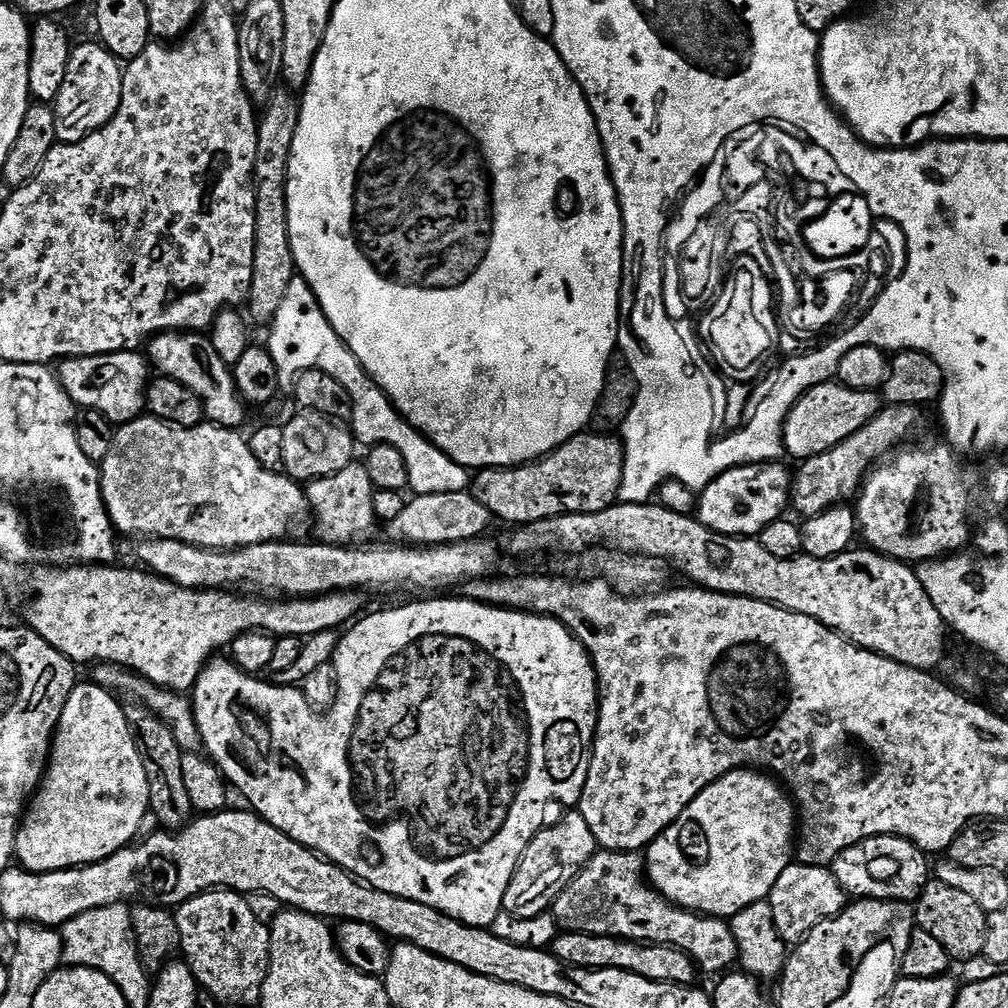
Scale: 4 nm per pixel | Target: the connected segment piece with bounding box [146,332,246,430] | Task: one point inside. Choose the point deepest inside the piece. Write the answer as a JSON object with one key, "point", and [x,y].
{"point":[188,357]}

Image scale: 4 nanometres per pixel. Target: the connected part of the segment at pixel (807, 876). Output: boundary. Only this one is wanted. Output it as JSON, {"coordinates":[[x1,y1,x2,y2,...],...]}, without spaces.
{"coordinates":[[793,862,786,870,782,870,782,878,778,878,774,886,770,903,774,914,774,926,778,934,784,939,785,945,795,946,807,938,810,930,814,930,814,926,844,911,846,893,836,875,828,868]]}

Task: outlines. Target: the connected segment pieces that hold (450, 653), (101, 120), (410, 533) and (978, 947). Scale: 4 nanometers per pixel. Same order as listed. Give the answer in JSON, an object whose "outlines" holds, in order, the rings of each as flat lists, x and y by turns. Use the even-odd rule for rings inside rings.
{"outlines":[[[459,599,424,600,421,604,404,604,401,608,388,608,385,612,376,612,373,616,366,617,367,615,365,615,363,618,357,619,343,633,340,640,338,663,335,665,338,691,336,693,336,701,327,709,328,717,319,716,316,713,319,711,304,697,303,691,299,687,281,686,275,682,267,684,264,678,257,678,255,675,243,672,235,662,228,658,225,658,225,660,216,658,205,664,204,671,200,673,200,677,196,680,194,711,203,751,216,761,217,766,224,773,224,779,228,781,229,785,235,791,237,788,252,803,249,805,251,811,255,812,256,815,273,824,278,830,282,830,282,834,294,838,294,842,298,842,302,847,315,852,317,856,322,856,332,864,337,864,339,868,345,868,348,873,355,876,357,880,367,884,370,888,377,888,386,894,394,894,398,898,422,902,422,906,434,906,434,910,438,910,455,920,460,920,471,928,491,929,500,912,504,911,506,890,510,886,512,875,516,873,517,866,520,865,524,852,530,846,532,839,540,833,540,829,545,827,546,821,549,819,549,817,547,818,548,807,551,806,552,800,557,800,560,804,572,804,568,806,576,806,580,803,582,790,586,786,586,778,588,777,590,762,592,761,592,743,596,740,596,723,600,717,600,683,596,680,596,667,592,665,588,651,582,647,580,641,572,635,572,631,560,620,556,620,552,616,538,616,530,612,513,612,511,608,497,608,491,604,482,604,478,600]],[[77,43,70,54,66,68,66,82,54,101,56,114,56,139,61,144,78,144,91,132,98,132,116,117,122,102,124,68,113,52,103,44]],[[466,491,458,494,413,495,405,503,402,514,398,514,398,518,391,520,387,528,389,534,396,539,393,541,403,542,408,546,443,546,445,544,465,544,467,540,481,539,485,535,484,531,491,524,494,524,494,518,490,510,486,510,486,506,482,506,482,502,478,502,478,498,474,498,471,491]],[[933,879,915,901,916,927,926,930,933,938,938,938,942,946,946,946,949,957,956,960,972,960,983,957,988,933,988,913,970,898,970,894,962,894,962,890,954,890,954,886,946,886,941,880]]]}

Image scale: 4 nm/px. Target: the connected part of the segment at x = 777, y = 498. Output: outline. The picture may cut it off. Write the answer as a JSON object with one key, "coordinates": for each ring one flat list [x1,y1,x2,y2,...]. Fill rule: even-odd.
{"coordinates":[[780,462,746,464,743,468,731,468,723,472,714,483,699,493,700,523,724,536,759,537,760,532,770,526,770,522,785,515,784,507,787,509,790,504,794,476,782,465]]}

